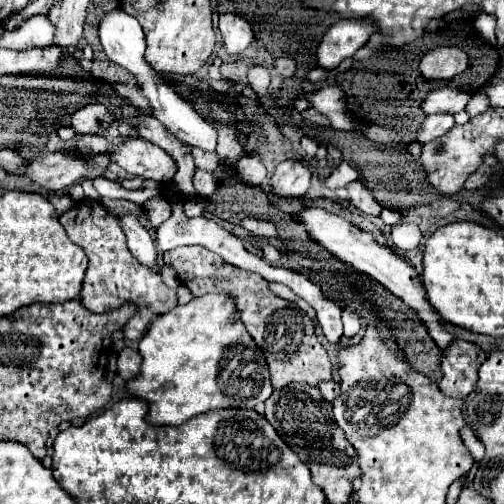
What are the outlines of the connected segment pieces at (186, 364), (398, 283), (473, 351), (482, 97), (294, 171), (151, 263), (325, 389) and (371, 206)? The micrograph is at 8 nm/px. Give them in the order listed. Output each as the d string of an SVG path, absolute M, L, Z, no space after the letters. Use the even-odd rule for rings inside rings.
M222 293L196 297L152 321L138 345L142 355L140 373L126 381L126 391L148 403L148 423L182 425L200 413L216 409L254 409L256 403L272 395L268 363L248 331L236 323L232 297L222 297ZM220 353L224 353L222 361Z
M304 209L300 213L300 219L302 223L306 225L306 231L308 235L318 241L326 251L330 251L334 257L338 257L340 261L344 263L350 263L354 269L366 273L368 277L374 277L380 285L384 285L390 293L394 293L398 299L402 299L412 311L416 311L416 315L420 317L420 321L426 325L430 337L434 339L434 343L440 347L440 349L446 349L446 345L450 345L454 341L454 335L448 333L444 327L442 327L442 317L432 309L432 305L428 303L428 297L426 297L426 291L422 287L422 279L418 275L418 271L412 267L412 263L408 263L406 259L398 257L392 249L388 249L386 245L380 245L370 233L358 229L356 225L352 225L350 221L334 215L334 213L328 213L324 209Z
M456 339L442 353L444 377L440 381L440 391L456 399L468 397L476 387L478 369L484 363L484 359L486 359L486 353L478 345Z
M482 91L482 93L476 93L476 95L472 95L472 99L468 101L468 105L466 105L466 113L468 113L468 117L472 119L472 117L476 117L476 115L480 115L480 113L484 113L488 109L488 97L486 97L486 93Z
M282 161L270 177L268 191L278 199L304 197L310 187L310 169L302 161Z
M122 215L120 217L120 225L126 233L126 241L128 241L128 249L132 251L132 255L142 263L148 265L152 269L158 269L158 255L154 249L154 241L148 233L148 229L140 223L140 219L136 215Z
M324 381L320 385L320 391L322 391L324 397L328 397L328 401L334 401L338 397L338 393L340 393L340 385L336 381Z
M360 181L350 183L346 189L350 193L350 203L356 209L360 209L366 215L376 215L376 217L380 215L382 205L376 205L376 201L372 201L372 193L368 193L368 189L364 189L364 185L360 185Z

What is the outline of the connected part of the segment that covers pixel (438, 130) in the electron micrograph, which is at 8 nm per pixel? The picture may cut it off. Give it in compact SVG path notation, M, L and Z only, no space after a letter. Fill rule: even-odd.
M442 113L426 115L426 119L420 123L420 127L416 131L416 141L420 145L430 143L430 141L438 139L440 135L448 133L452 127L454 127L454 115L442 115Z

